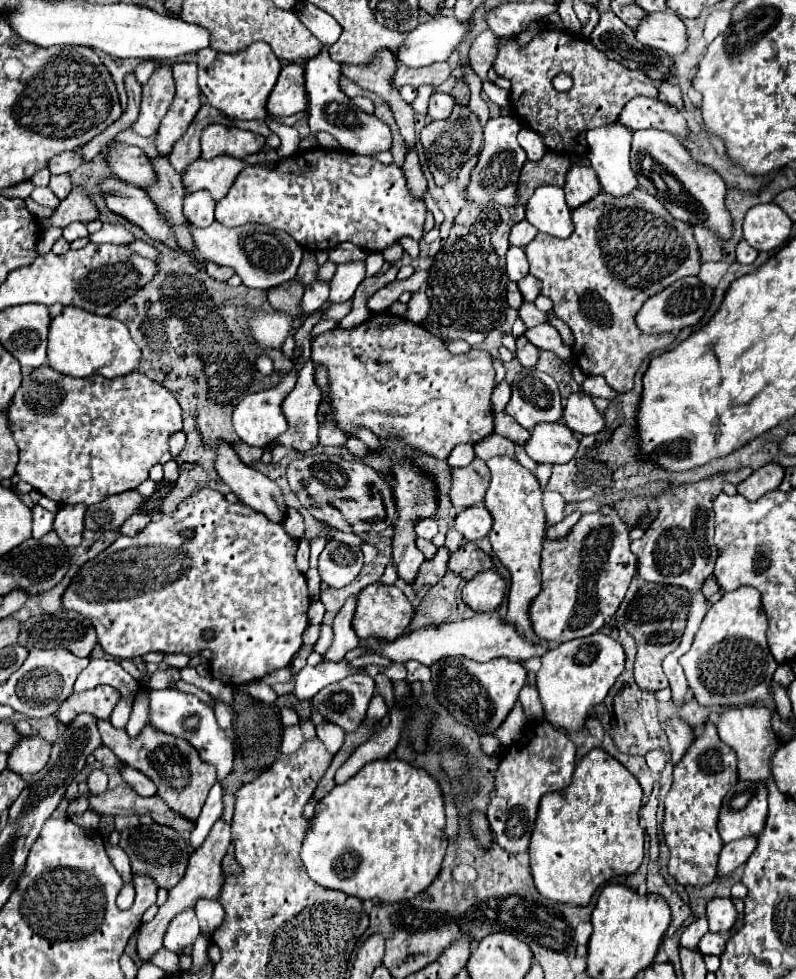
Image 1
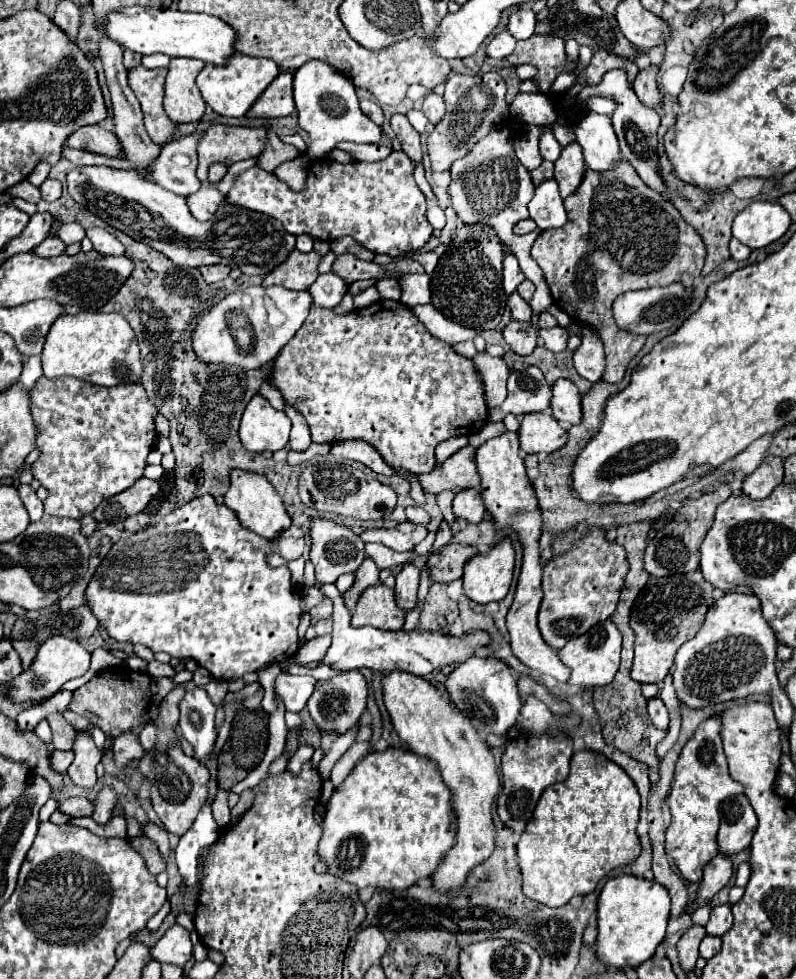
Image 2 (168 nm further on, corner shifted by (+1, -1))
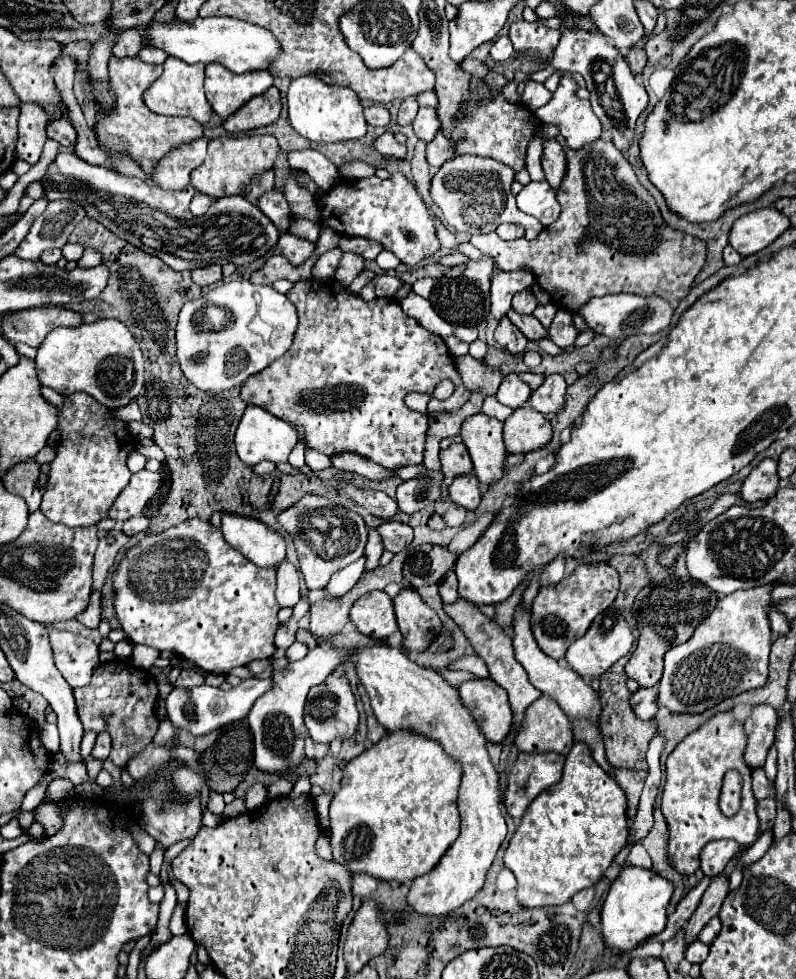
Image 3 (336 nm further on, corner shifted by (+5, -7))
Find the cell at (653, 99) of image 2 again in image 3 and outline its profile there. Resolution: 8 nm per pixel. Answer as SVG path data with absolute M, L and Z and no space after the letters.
M640 46L630 48L630 52L626 54L626 60L628 60L632 72L634 72L634 74L640 74L642 68L646 66L646 52L644 52L644 48L640 48Z

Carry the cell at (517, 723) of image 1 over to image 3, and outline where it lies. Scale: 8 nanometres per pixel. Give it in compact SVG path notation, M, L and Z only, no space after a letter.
M540 696L526 708L514 744L528 754L562 752L566 756L574 744L572 724L552 698Z

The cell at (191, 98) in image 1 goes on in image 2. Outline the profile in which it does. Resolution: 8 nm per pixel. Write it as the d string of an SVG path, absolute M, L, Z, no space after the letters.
M172 58L164 86L164 110L174 124L200 122L206 104L196 86L196 76L204 62L192 58Z

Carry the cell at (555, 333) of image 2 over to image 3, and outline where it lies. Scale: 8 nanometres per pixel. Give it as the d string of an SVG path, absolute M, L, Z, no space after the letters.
M558 310L552 324L550 324L550 340L560 348L566 348L576 342L576 326L572 324L572 314L568 310Z

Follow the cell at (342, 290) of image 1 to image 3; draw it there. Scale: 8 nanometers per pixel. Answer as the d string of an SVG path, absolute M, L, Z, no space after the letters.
M256 406L246 408L236 430L236 450L244 464L256 466L258 462L264 462L264 460L270 460L274 464L286 462L288 454L296 444L298 444L298 432L288 422L272 416L270 412L264 412L262 408L256 408Z

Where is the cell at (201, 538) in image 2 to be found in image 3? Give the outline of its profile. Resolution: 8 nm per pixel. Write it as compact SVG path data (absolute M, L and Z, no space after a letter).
M192 518L156 536L142 538L126 552L114 572L114 590L120 626L134 644L172 650L206 672L224 674L236 666L246 666L252 660L272 658L276 652L274 634L280 624L276 618L280 606L274 598L276 570L256 568L238 550L226 544L222 532L210 522Z

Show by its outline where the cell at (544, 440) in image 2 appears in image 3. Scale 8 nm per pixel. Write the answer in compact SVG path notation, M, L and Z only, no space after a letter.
M530 406L516 408L504 420L504 444L512 454L538 450L552 438L550 420Z

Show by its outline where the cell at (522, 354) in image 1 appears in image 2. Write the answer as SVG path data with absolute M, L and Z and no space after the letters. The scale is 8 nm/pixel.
M512 320L504 328L504 340L510 344L512 352L516 352L518 356L528 356L538 344L538 330L530 322Z

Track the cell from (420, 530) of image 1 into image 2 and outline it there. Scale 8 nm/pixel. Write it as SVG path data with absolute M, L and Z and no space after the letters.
M410 506L406 508L406 516L408 516L408 522L416 522L416 524L422 524L422 526L428 526L430 524L430 514L418 506Z

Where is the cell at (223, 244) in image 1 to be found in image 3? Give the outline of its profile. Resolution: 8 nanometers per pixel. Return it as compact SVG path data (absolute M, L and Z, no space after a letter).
M68 150L56 154L40 182L48 200L66 198L82 204L90 218L98 220L110 232L116 232L116 236L136 248L158 256L178 272L204 268L206 264L222 266L226 262L242 266L264 256L280 238L272 220L268 220L268 216L264 216L264 212L260 212L260 208L250 204L244 196L224 196L214 200L210 210L196 218L188 212L186 190L164 190L140 178L120 176L104 166L84 162L76 156L76 152Z

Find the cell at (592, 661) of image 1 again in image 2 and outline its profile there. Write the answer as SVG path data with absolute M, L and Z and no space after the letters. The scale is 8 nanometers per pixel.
M606 620L592 626L586 634L570 640L562 650L558 650L558 656L572 670L568 684L580 688L598 688L608 686L614 680L620 666L620 650L622 650L622 636L618 628L610 620Z

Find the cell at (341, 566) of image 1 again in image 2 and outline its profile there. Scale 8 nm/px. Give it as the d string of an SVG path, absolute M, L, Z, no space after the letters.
M330 520L312 522L310 560L316 566L316 582L332 584L342 574L358 570L364 554L364 542L342 524Z

